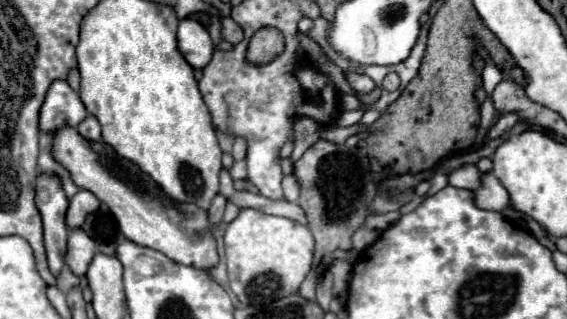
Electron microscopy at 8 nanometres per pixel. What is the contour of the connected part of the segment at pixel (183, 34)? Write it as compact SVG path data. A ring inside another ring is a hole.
M182 19L178 25L178 47L194 69L204 69L214 53L210 33L196 19Z

